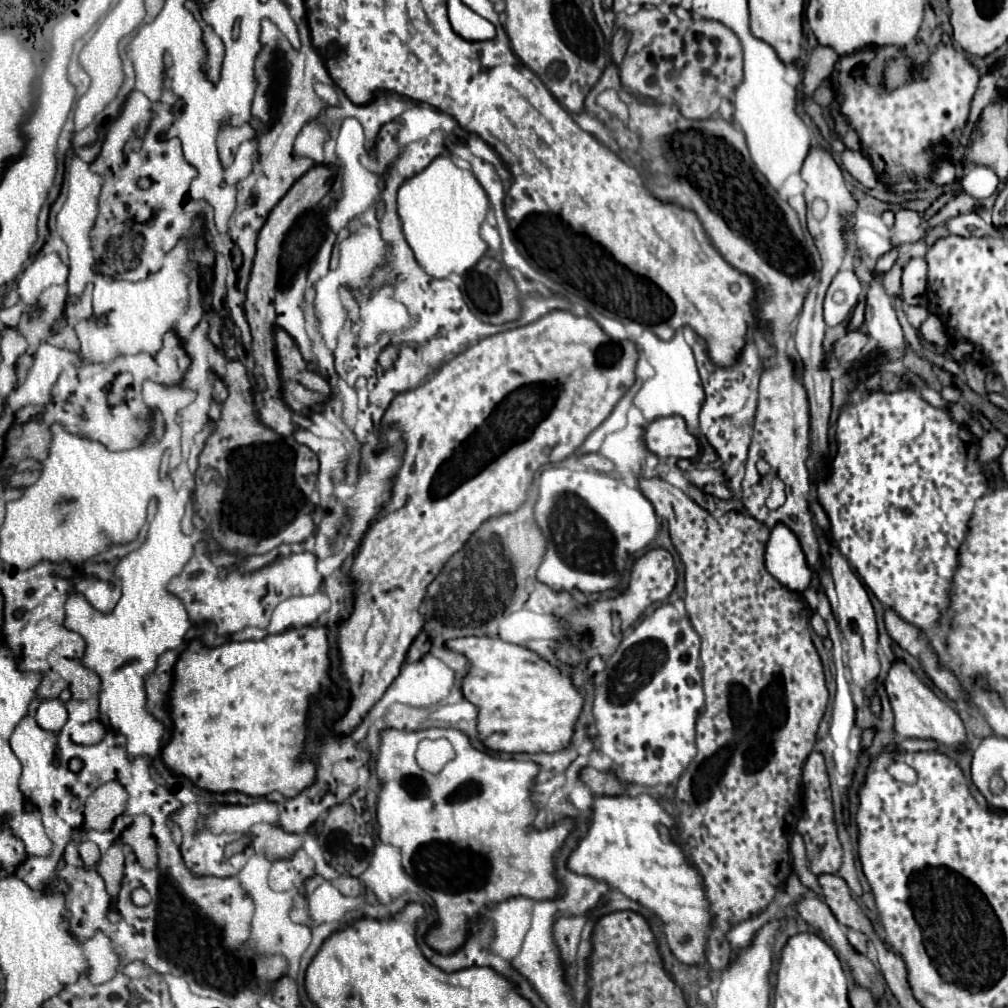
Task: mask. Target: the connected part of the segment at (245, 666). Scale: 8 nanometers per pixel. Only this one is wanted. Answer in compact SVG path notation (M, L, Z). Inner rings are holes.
M303 626L303 628L291 628L287 632L281 632L281 636L273 634L263 640L245 640L245 642L225 642L221 646L205 646L201 640L191 640L185 654L181 654L181 662L177 662L177 674L173 682L173 698L171 702L171 720L173 720L173 736L169 744L163 748L163 760L165 764L175 772L187 776L195 786L209 790L209 792L243 792L247 796L265 796L269 792L281 792L287 798L297 796L301 790L311 786L315 782L317 764L313 758L301 758L303 746L307 740L307 712L309 704L315 696L321 692L331 690L333 680L329 678L331 666L329 666L329 640L327 640L327 628L325 626Z

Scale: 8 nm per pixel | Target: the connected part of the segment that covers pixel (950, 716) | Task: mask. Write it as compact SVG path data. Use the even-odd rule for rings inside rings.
M893 660L883 686L895 712L895 732L901 738L931 738L947 746L961 746L967 742L965 728L957 712L947 702L943 702L929 686L925 686L903 660Z

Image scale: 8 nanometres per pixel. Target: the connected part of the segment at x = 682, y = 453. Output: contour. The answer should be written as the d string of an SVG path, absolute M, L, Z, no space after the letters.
M681 416L657 418L647 426L645 444L649 452L659 458L695 458L699 454L697 438L687 430L685 420Z

